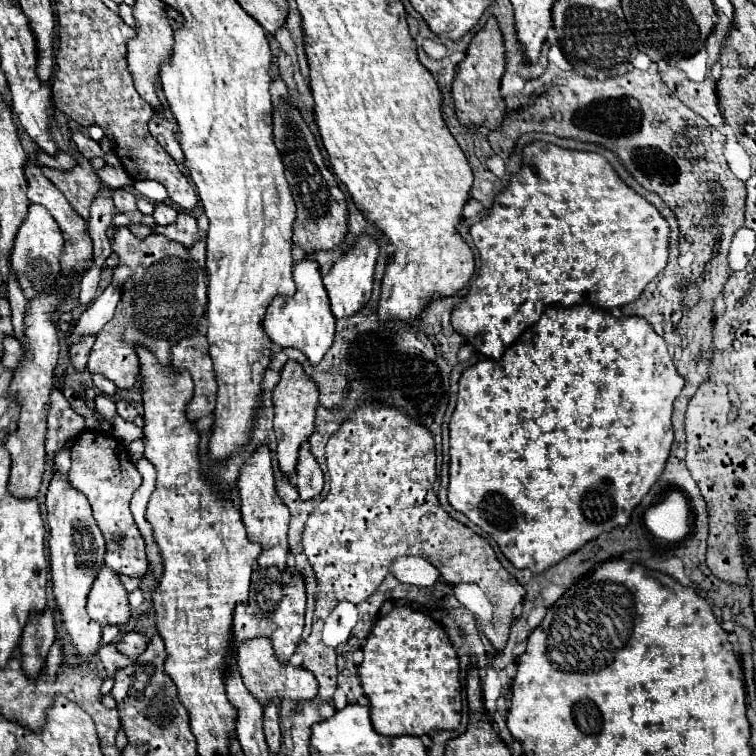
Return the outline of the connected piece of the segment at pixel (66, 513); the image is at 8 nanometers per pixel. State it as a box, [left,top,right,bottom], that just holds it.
[47,469,105,659]

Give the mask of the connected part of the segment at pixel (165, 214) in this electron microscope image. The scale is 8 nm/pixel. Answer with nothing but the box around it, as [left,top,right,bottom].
[153,203,177,225]

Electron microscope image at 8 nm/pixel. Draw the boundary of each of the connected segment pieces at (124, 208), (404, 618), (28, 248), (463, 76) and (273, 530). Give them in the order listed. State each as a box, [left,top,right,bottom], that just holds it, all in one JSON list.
[[113,189,135,213],[357,605,461,737],[11,205,63,299],[453,17,505,129],[239,445,289,569]]

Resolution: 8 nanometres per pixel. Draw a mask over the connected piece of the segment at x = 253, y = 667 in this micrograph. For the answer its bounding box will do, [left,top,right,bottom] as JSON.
[237,637,317,705]

